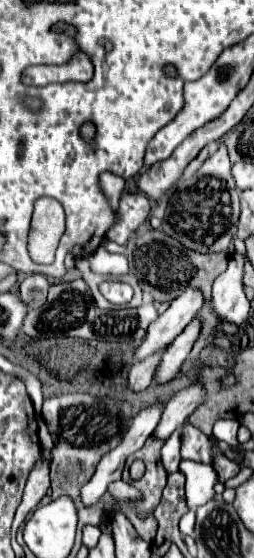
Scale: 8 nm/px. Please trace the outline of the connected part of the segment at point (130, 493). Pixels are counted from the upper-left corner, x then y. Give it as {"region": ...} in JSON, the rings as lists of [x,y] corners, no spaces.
{"region":[[[123,480],[113,482],[113,484],[109,486],[109,492],[111,492],[115,498],[125,500],[125,502],[129,502],[129,500],[137,500],[137,498],[139,498],[139,492],[137,492],[133,486],[129,486],[127,482],[123,482]]]}

